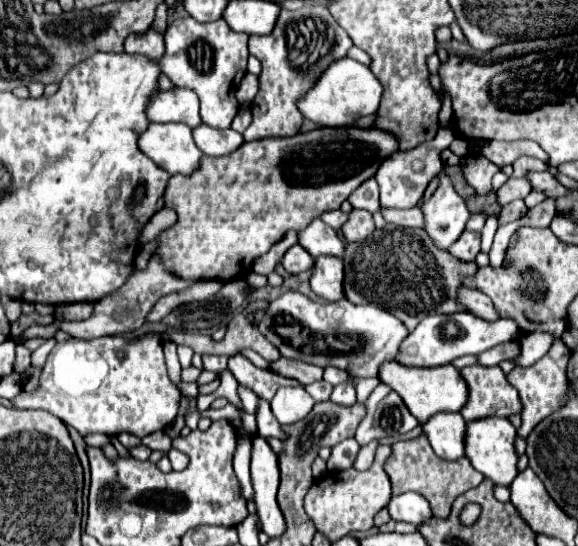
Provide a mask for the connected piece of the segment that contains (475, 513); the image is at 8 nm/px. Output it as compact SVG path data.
M466 504L460 512L460 522L466 524L466 526L468 524L472 526L478 518L480 518L480 504Z

